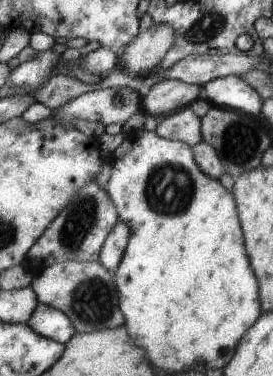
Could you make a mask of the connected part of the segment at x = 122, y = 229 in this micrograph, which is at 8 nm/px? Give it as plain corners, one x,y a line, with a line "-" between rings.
119,219
113,225
113,229
109,231
109,235
107,235
100,250
99,263
111,273
115,272
119,261
123,258
130,235
131,229
129,228
129,223
125,223
123,219

